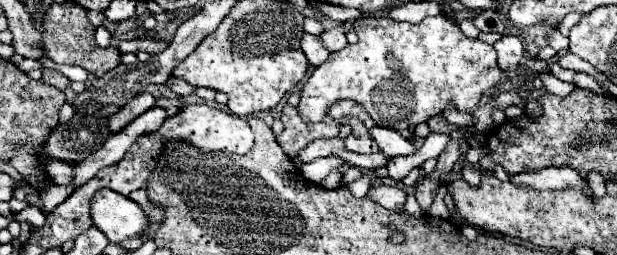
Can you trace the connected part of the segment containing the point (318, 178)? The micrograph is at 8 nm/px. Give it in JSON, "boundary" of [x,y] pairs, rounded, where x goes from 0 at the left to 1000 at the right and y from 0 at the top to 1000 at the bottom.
{"boundary":[[[535,608],[535,616],[525,616],[525,624],[512,624],[499,647],[489,655],[489,686],[506,710],[506,718],[522,718],[522,702],[545,655],[554,655],[558,647],[558,624],[554,616],[545,616],[545,608]]]}

